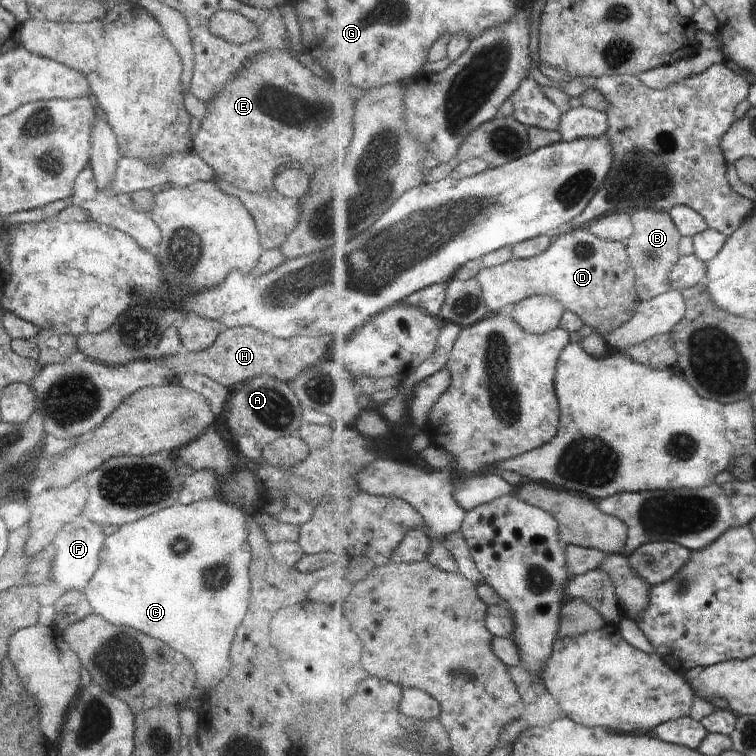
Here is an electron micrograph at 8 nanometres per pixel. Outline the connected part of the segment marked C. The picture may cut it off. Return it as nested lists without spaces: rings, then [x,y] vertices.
[[[212,497],[202,499],[202,502],[196,502],[196,504],[190,504],[190,506],[180,506],[178,504],[178,506],[166,508],[166,510],[159,510],[136,522],[121,526],[118,532],[106,537],[104,550],[100,552],[100,568],[84,587],[84,596],[92,604],[94,612],[110,624],[134,628],[134,630],[140,631],[145,635],[165,642],[168,646],[183,654],[192,663],[195,670],[195,675],[197,676],[196,686],[201,688],[204,693],[226,679],[229,672],[233,669],[234,664],[229,656],[229,648],[234,640],[237,628],[242,624],[249,608],[249,598],[251,596],[249,566],[252,560],[252,551],[247,541],[249,533],[247,526],[248,516],[250,515],[251,513],[239,506],[228,504],[228,500],[224,498]]]

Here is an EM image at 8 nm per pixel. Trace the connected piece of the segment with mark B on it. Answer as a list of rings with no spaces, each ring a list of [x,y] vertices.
[[[640,209],[632,215],[635,219],[635,233],[626,245],[638,276],[640,296],[642,301],[647,301],[671,290],[670,275],[682,257],[680,242],[683,234],[675,218],[668,211]]]

